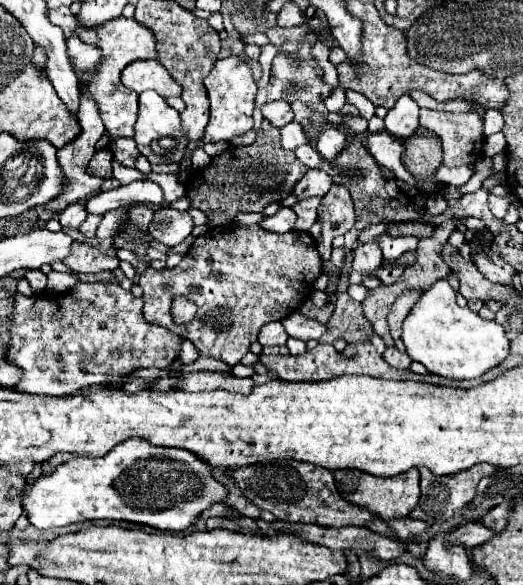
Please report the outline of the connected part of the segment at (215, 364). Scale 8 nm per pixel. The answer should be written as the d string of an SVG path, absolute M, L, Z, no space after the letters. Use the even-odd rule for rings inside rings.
M201 355L195 363L191 365L183 365L180 374L201 370L219 370L219 372L229 372L231 366L229 366L227 362L223 362L223 360L217 360L217 358L211 358L211 356Z

